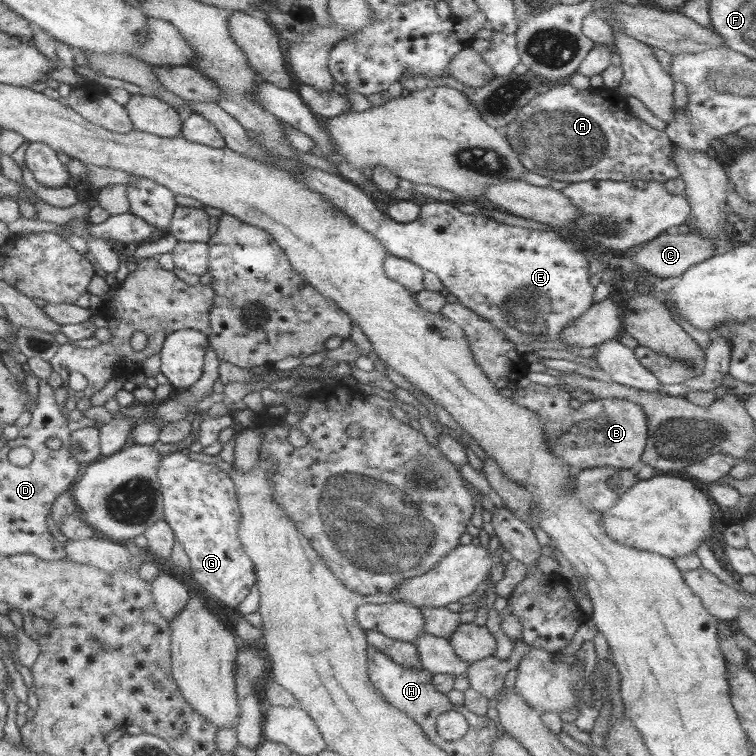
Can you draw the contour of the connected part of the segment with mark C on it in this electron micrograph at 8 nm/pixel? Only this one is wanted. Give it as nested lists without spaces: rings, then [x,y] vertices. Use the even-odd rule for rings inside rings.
[[[677,231],[664,232],[660,236],[649,240],[631,256],[636,264],[652,272],[654,276],[660,278],[678,278],[690,267],[708,260],[714,256],[716,248],[711,240],[694,234],[693,231],[684,234]]]

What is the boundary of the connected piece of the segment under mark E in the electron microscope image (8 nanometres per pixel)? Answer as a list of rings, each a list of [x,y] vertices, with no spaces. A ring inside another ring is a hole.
[[[190,101],[194,113],[203,116],[208,122],[218,129],[226,147],[230,151],[239,152],[240,155],[254,157],[257,161],[272,163],[281,169],[294,173],[307,187],[314,192],[319,192],[330,204],[342,211],[350,220],[360,228],[366,229],[375,239],[380,240],[388,253],[405,258],[420,266],[426,271],[433,272],[440,277],[445,290],[456,296],[458,303],[472,309],[478,316],[489,320],[496,328],[504,333],[506,340],[514,345],[531,345],[537,350],[566,350],[573,346],[560,341],[561,330],[581,314],[584,314],[594,300],[594,286],[588,276],[589,260],[578,252],[574,246],[566,242],[566,238],[551,230],[528,230],[519,226],[502,224],[483,213],[465,214],[458,208],[432,199],[421,200],[421,211],[416,220],[409,223],[399,223],[392,220],[385,212],[378,209],[369,193],[360,187],[345,180],[342,176],[332,175],[306,163],[296,160],[279,158],[269,154],[266,147],[258,144],[258,140],[248,137],[245,128],[230,116],[218,103],[201,103]]]

